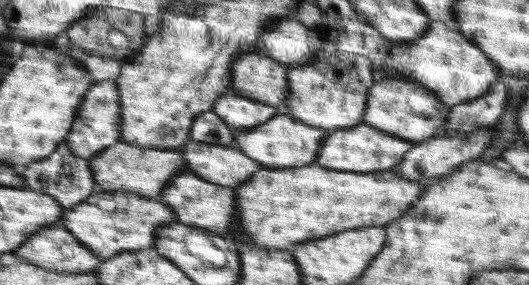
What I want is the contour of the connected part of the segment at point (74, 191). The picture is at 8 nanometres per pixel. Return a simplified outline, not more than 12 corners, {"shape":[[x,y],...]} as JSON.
{"shape":[[62,143],[18,171],[66,211],[94,193],[89,160]]}

